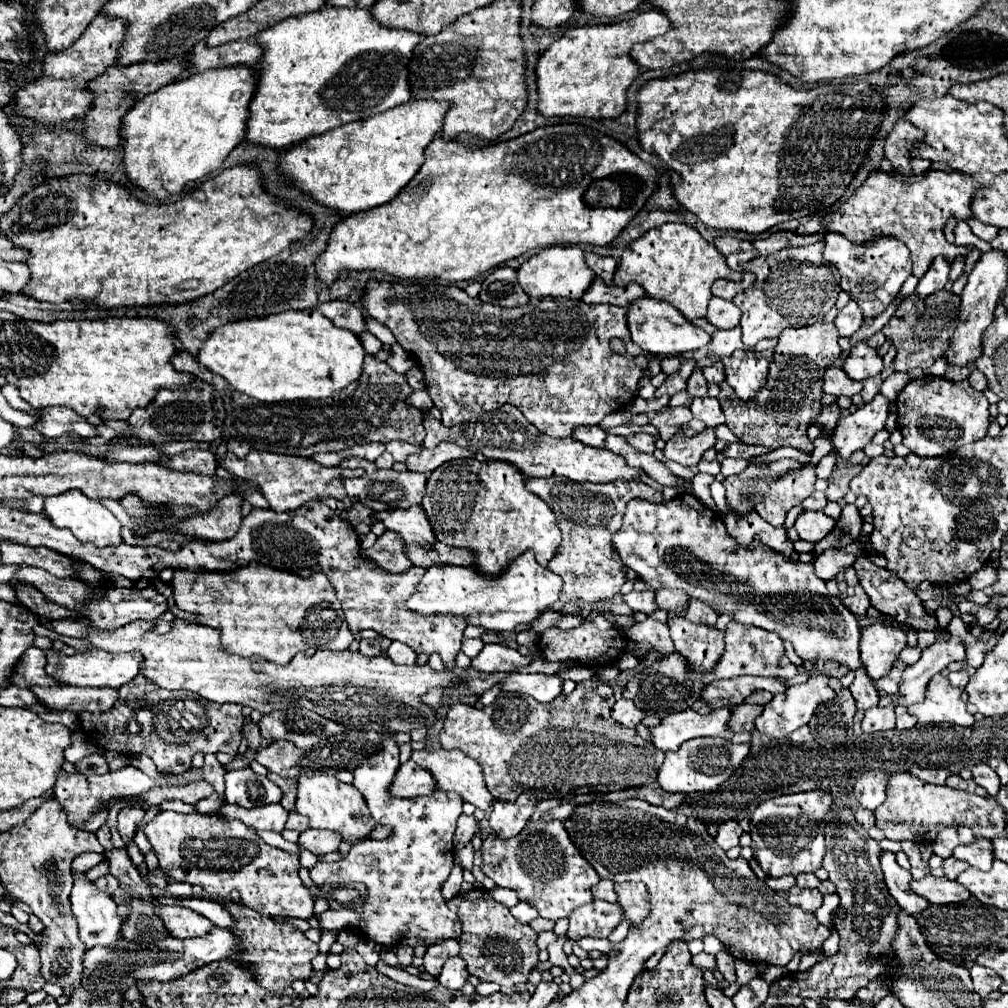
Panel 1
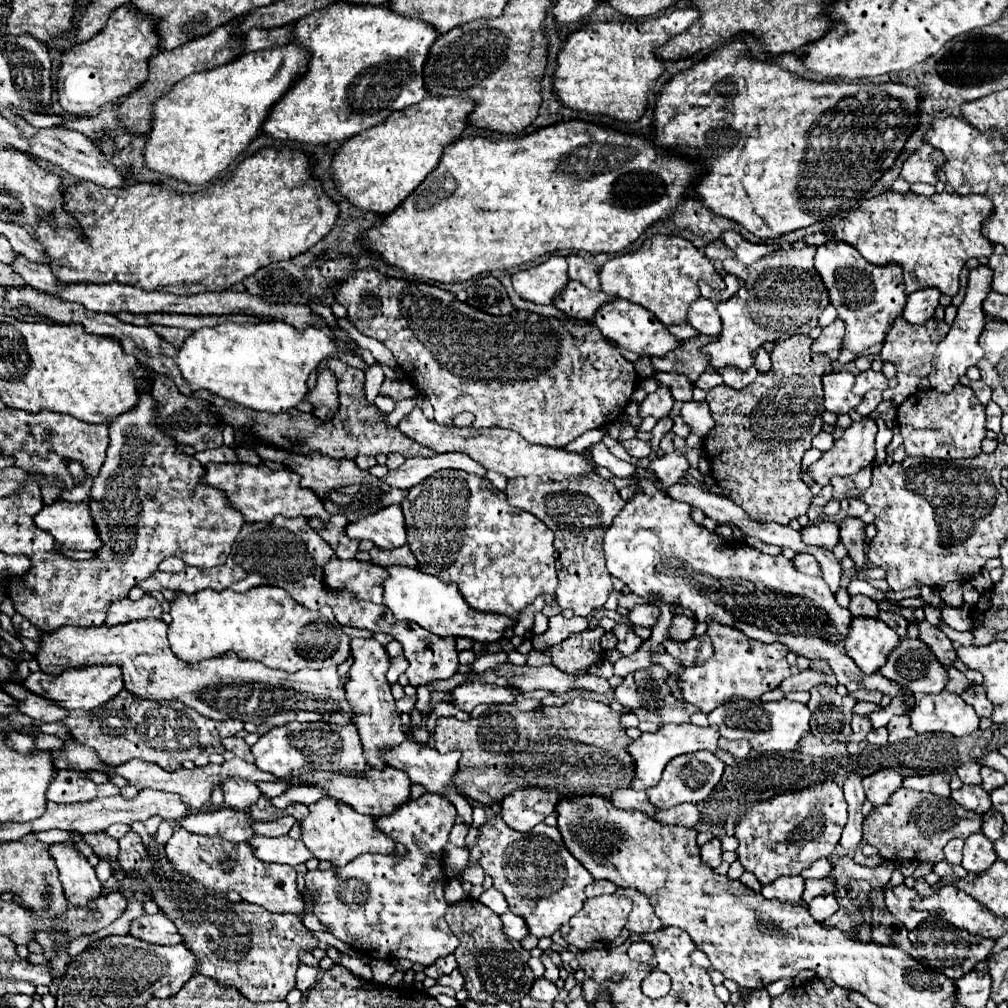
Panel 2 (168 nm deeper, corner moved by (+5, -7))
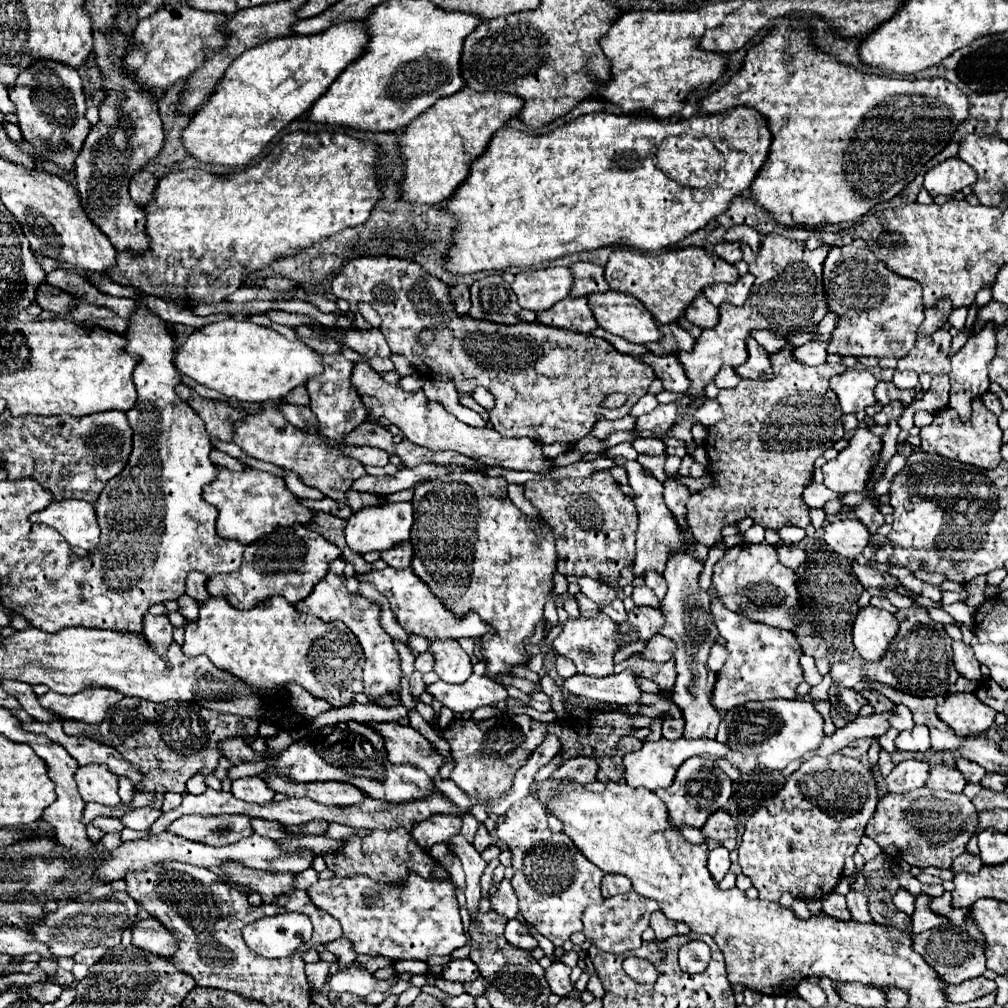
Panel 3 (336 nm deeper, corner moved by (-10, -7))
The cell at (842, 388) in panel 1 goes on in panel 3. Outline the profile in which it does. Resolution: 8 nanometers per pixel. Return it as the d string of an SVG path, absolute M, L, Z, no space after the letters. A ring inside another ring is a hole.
M846 370L844 374L830 378L830 388L836 392L844 414L876 404L874 386L876 378L868 370Z

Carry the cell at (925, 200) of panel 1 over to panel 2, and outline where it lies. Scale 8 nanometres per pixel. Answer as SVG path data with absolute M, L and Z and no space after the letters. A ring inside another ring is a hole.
M883 192L877 198L869 200L869 212L857 210L853 212L841 234L835 234L837 240L843 240L857 248L861 256L875 264L875 266L887 266L887 264L899 264L903 268L905 276L905 292L913 294L921 288L937 288L941 294L955 296L959 290L959 274L969 258L981 258L993 254L993 244L983 236L983 222L993 214L993 202L985 196L955 196L955 194L933 194L931 198L917 196L909 192L907 196L899 192Z

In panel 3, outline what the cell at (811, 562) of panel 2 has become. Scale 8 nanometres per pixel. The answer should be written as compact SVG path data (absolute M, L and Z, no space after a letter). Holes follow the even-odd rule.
M782 544L778 548L778 558L782 560L784 566L788 566L792 570L804 568L808 564L808 556L804 554L804 550L798 546L790 546L790 544Z

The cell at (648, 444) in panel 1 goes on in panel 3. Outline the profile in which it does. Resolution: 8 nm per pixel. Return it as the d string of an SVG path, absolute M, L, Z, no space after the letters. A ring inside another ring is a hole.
M636 438L632 446L638 450L638 454L648 454L648 456L660 456L664 454L664 442L658 438Z

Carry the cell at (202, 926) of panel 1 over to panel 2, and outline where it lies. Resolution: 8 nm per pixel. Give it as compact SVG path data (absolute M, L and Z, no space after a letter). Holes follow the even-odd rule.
M157 912L153 916L135 918L131 922L129 934L143 942L161 944L161 946L173 946L173 944L181 942L181 936L175 930L175 924L163 912Z

